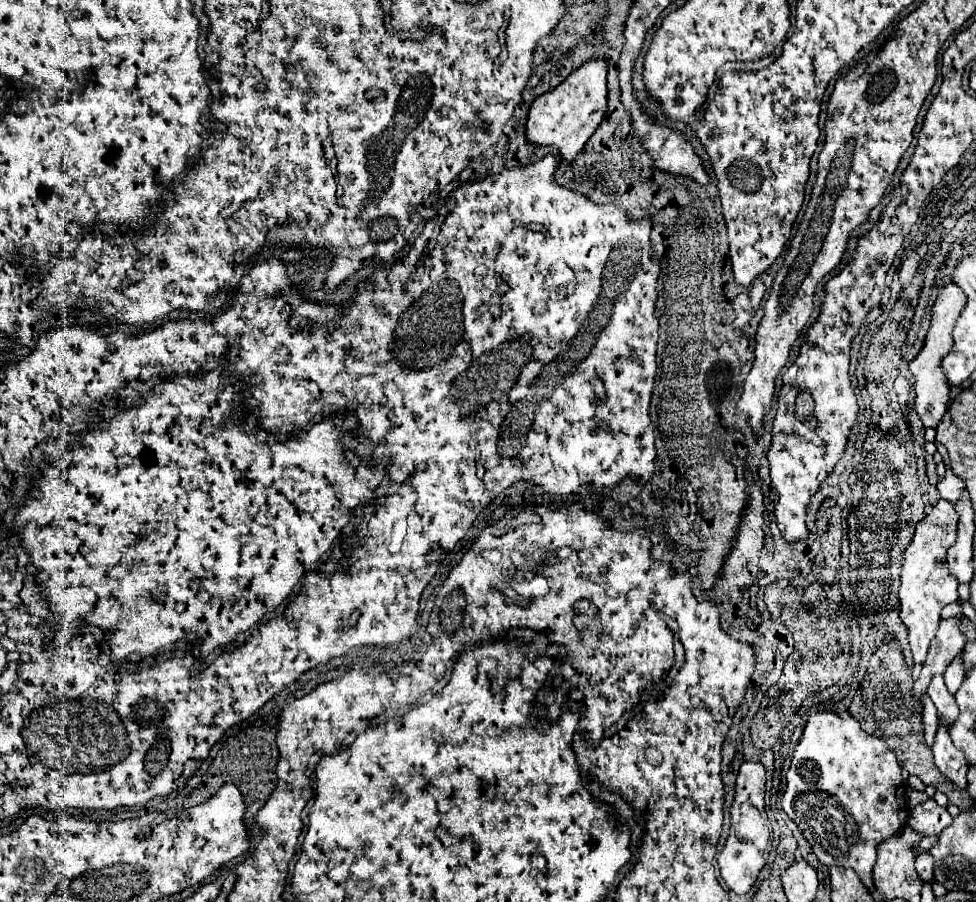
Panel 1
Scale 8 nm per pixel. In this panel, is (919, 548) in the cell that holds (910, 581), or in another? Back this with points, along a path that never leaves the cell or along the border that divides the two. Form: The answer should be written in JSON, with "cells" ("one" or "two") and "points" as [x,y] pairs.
{"cells":"one","points":[[916,565]]}

